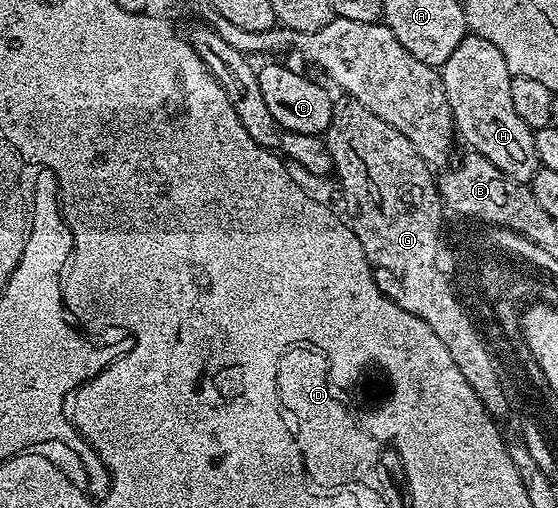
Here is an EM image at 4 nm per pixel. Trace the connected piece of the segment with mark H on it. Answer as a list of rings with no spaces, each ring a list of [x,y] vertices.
[[[468,35],[460,47],[448,55],[446,62],[440,66],[440,72],[448,103],[452,107],[457,136],[461,140],[463,137],[473,152],[491,161],[513,181],[528,183],[540,168],[534,130],[520,119],[520,115],[516,115],[516,107],[512,107],[511,75],[508,63],[504,63],[504,55],[500,55],[488,39]]]

